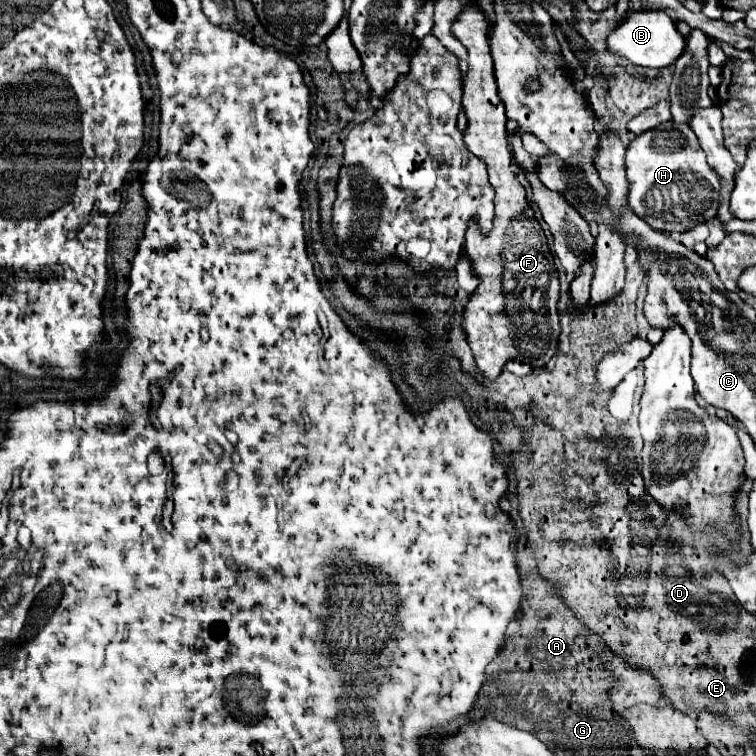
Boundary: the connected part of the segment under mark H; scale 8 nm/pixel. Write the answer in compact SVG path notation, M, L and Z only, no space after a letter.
M647 130L639 134L629 146L627 146L627 156L625 156L625 172L629 180L629 206L633 212L649 220L653 218L653 230L659 232L685 232L691 230L693 226L707 222L715 218L717 206L719 206L719 176L707 166L705 152L697 144L687 146L685 150L681 148L681 136L675 130Z

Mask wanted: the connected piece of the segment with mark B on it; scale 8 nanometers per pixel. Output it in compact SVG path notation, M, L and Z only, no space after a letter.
M631 10L627 18L607 36L607 48L615 56L623 56L637 66L647 68L665 68L671 66L681 52L685 52L685 38L675 28L675 22L665 12Z

